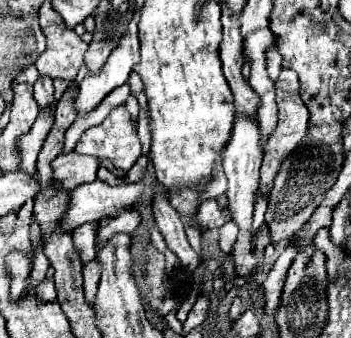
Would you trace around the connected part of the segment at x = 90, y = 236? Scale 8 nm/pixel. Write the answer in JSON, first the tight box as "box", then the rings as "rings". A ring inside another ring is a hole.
{"box":[73,224,95,262],"rings":[[[83,224],[81,228],[75,228],[73,230],[73,242],[75,242],[75,248],[81,256],[81,262],[91,262],[95,258],[95,230],[93,230],[93,224]]]}

